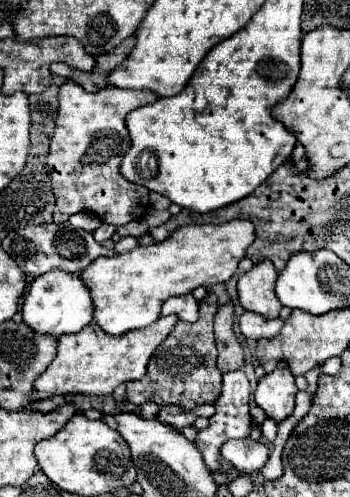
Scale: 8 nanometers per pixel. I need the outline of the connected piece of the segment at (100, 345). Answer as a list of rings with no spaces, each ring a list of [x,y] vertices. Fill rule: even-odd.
[[[175,314],[161,316],[151,326],[131,330],[127,334],[121,334],[119,338],[111,334],[103,334],[103,330],[99,330],[99,324],[95,322],[85,326],[79,334],[63,334],[63,338],[59,338],[55,360],[33,384],[35,400],[37,398],[43,400],[57,394],[67,394],[67,392],[95,394],[95,396],[111,394],[119,384],[127,380],[143,378],[151,354],[155,352],[159,342],[163,342],[163,338],[167,338],[167,334],[175,328],[177,320],[179,318]]]

